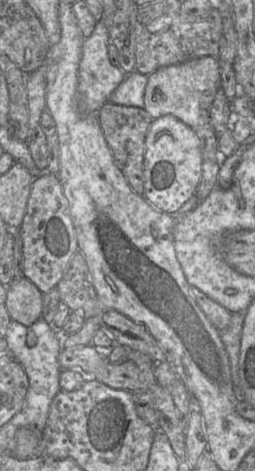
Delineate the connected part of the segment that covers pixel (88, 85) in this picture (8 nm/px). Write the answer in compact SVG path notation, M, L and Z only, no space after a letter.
M102 20L96 21L95 29L92 34L85 38L82 45L82 54L78 70L77 95L80 110L85 113L96 113L102 106L111 102L118 105L144 107L144 91L148 81L148 75L133 71L126 74L119 66L113 65L108 56L109 29Z

